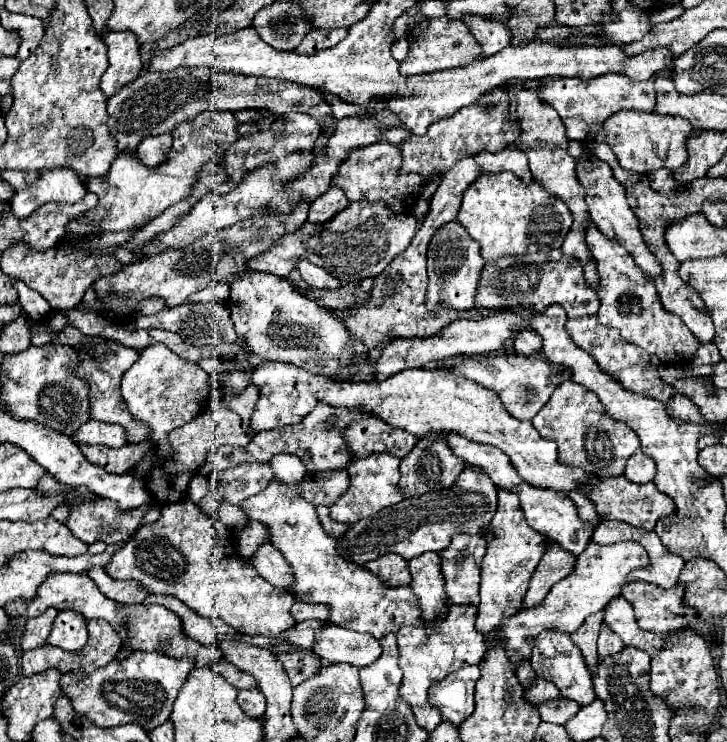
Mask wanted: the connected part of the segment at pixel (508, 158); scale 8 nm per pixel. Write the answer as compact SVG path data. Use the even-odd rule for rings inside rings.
M507 146L501 152L495 152L495 154L493 152L479 152L475 156L475 160L477 160L477 164L481 166L481 170L485 174L509 170L515 176L519 176L523 182L531 182L533 180L531 172L529 172L527 154L517 146Z

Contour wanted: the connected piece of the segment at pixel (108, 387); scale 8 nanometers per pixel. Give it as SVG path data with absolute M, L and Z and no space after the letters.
M105 342L105 344L83 344L79 348L75 348L79 352L79 358L81 358L81 364L77 368L77 374L81 378L85 378L91 386L89 390L89 402L91 402L91 418L95 420L101 420L101 422L109 422L109 424L119 424L127 430L127 440L131 444L139 444L143 440L149 438L149 432L147 432L147 426L139 420L135 420L125 402L123 402L123 396L119 392L119 386L121 386L121 376L127 372L127 368L131 368L137 358L139 358L139 352L133 350L133 348L127 348L127 346L121 346L121 344L115 344L115 342Z

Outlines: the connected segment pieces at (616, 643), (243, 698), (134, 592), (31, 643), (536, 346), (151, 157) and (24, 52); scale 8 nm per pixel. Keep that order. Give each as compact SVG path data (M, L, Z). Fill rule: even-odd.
M601 626L599 640L597 640L597 654L599 654L599 660L605 660L607 656L619 654L623 648L625 648L623 640L619 640L619 636L617 636L615 632L611 632L607 626Z
M259 688L241 690L237 694L237 702L253 718L261 718L265 714L265 696L263 696L263 692Z
M93 568L89 572L89 578L95 580L99 590L107 594L107 598L119 604L139 604L149 596L149 592L141 584L135 584L135 580L111 580L111 576L107 576L103 568Z
M47 608L41 616L27 620L25 632L21 636L21 648L25 652L27 650L35 650L35 648L39 648L39 646L43 646L47 642L47 636L51 634L55 616L57 616L57 610L55 608Z
M525 328L515 336L515 352L521 356L535 356L543 348L541 342L543 342L543 338L535 330Z
M163 134L163 136L149 136L145 138L139 148L137 148L137 158L149 166L155 168L159 164L163 164L169 156L171 150L171 134Z
M9 14L7 26L11 30L19 30L23 34L17 56L21 56L21 60L25 60L43 38L43 30L45 30L43 22L39 18L21 18L19 14Z

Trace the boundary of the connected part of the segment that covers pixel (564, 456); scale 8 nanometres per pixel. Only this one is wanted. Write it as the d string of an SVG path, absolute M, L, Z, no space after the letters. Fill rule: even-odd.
M565 380L557 386L549 402L531 420L535 430L545 440L553 440L559 448L559 464L571 464L571 468L583 468L589 476L621 476L629 456L641 450L637 434L627 424L613 420L603 412L599 398L577 382Z

